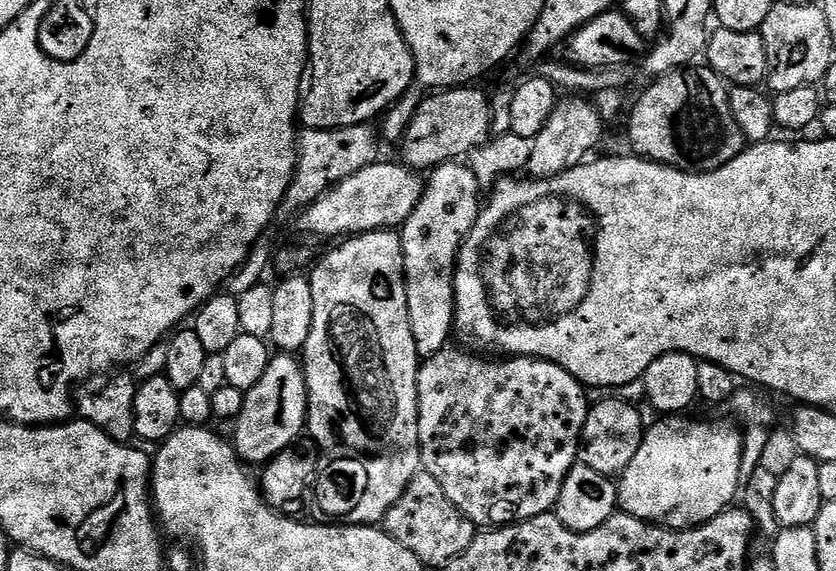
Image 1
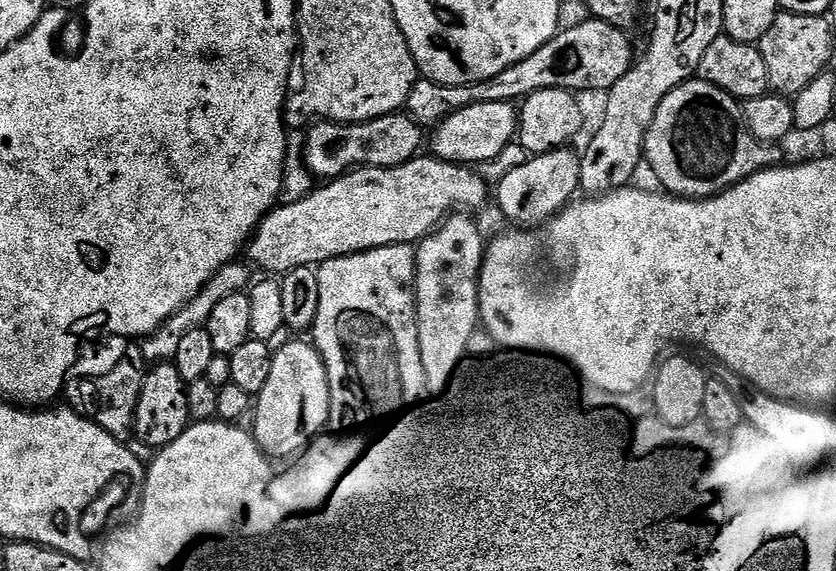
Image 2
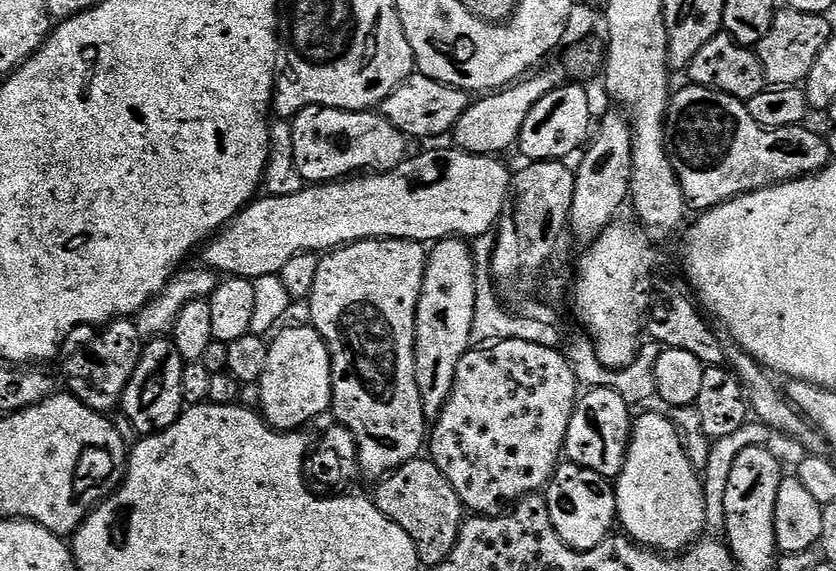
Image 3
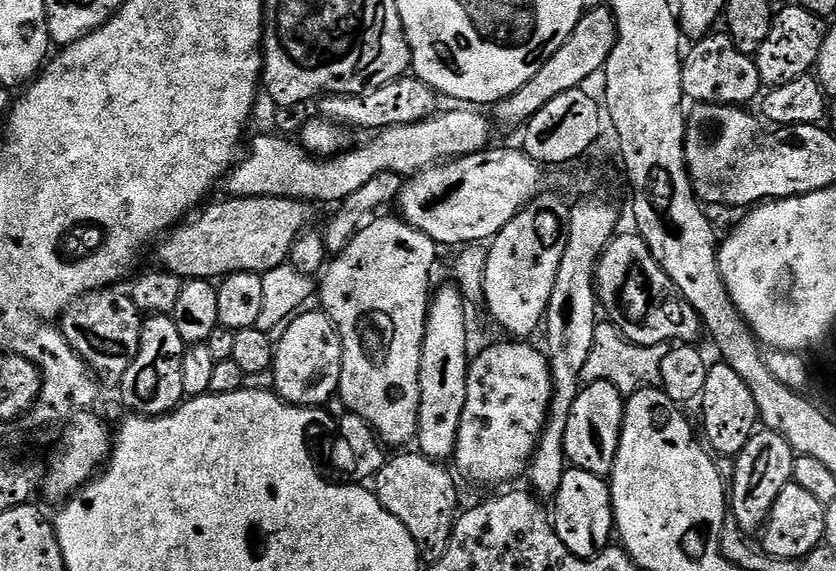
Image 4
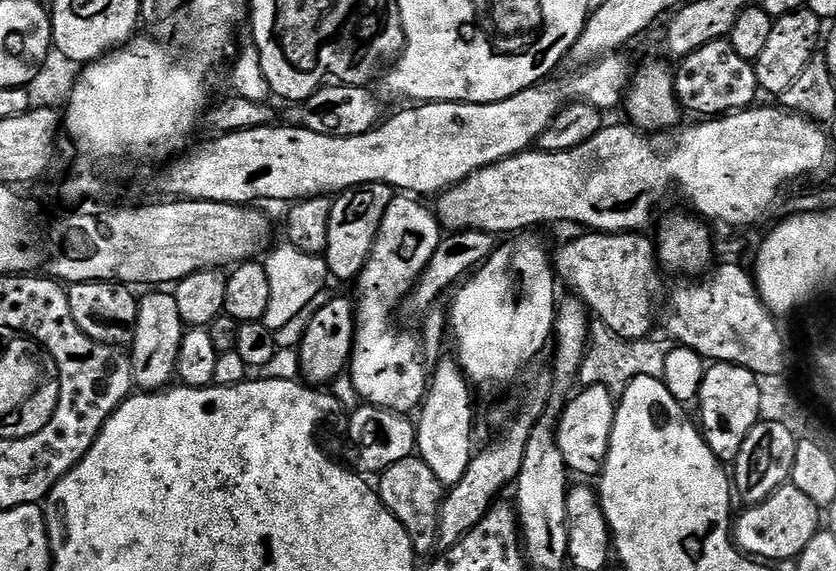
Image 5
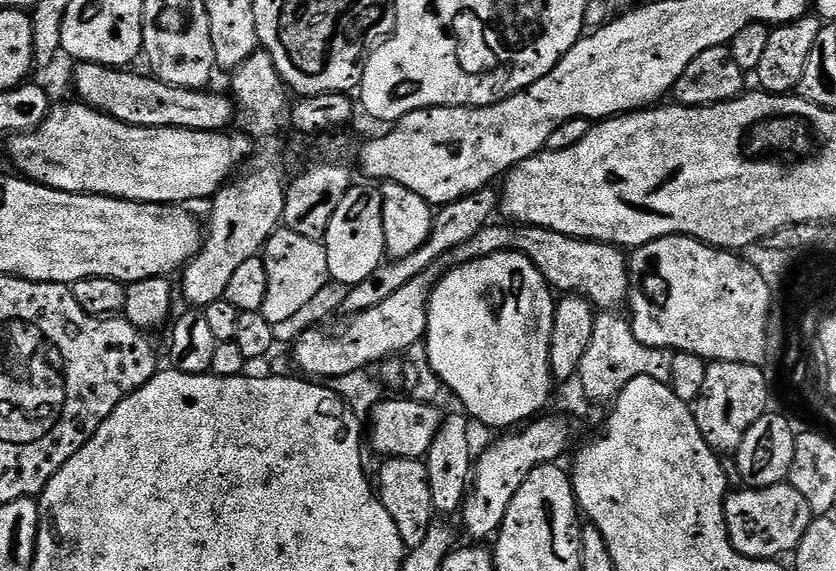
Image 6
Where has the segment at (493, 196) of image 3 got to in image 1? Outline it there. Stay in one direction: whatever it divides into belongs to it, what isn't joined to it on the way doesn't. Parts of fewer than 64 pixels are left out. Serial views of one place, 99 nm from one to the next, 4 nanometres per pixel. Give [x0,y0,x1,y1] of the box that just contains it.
[298,162,425,240]

